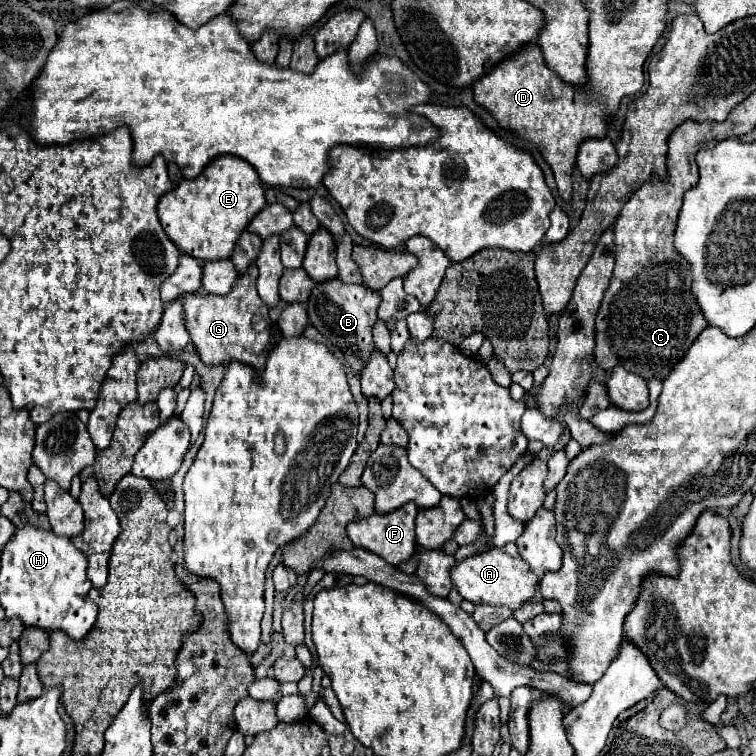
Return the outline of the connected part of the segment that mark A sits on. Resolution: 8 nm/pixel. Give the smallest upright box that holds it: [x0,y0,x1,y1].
[451,543,537,609]

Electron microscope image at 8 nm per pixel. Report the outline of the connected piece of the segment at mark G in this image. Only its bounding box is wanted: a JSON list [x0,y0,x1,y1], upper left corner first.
[183,263,271,369]

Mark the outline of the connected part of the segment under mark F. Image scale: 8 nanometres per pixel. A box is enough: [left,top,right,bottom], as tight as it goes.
[347,503,417,565]

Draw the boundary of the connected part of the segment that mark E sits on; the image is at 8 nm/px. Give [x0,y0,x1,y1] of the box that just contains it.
[157,155,265,261]

